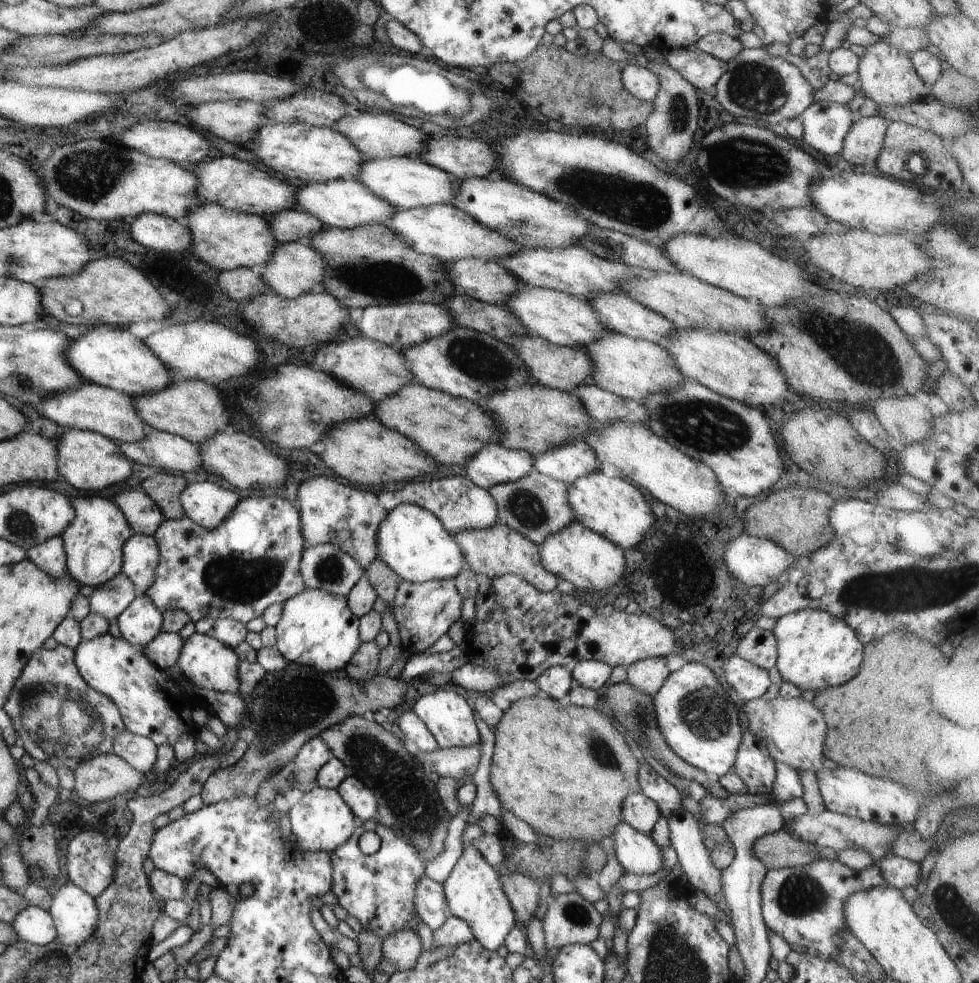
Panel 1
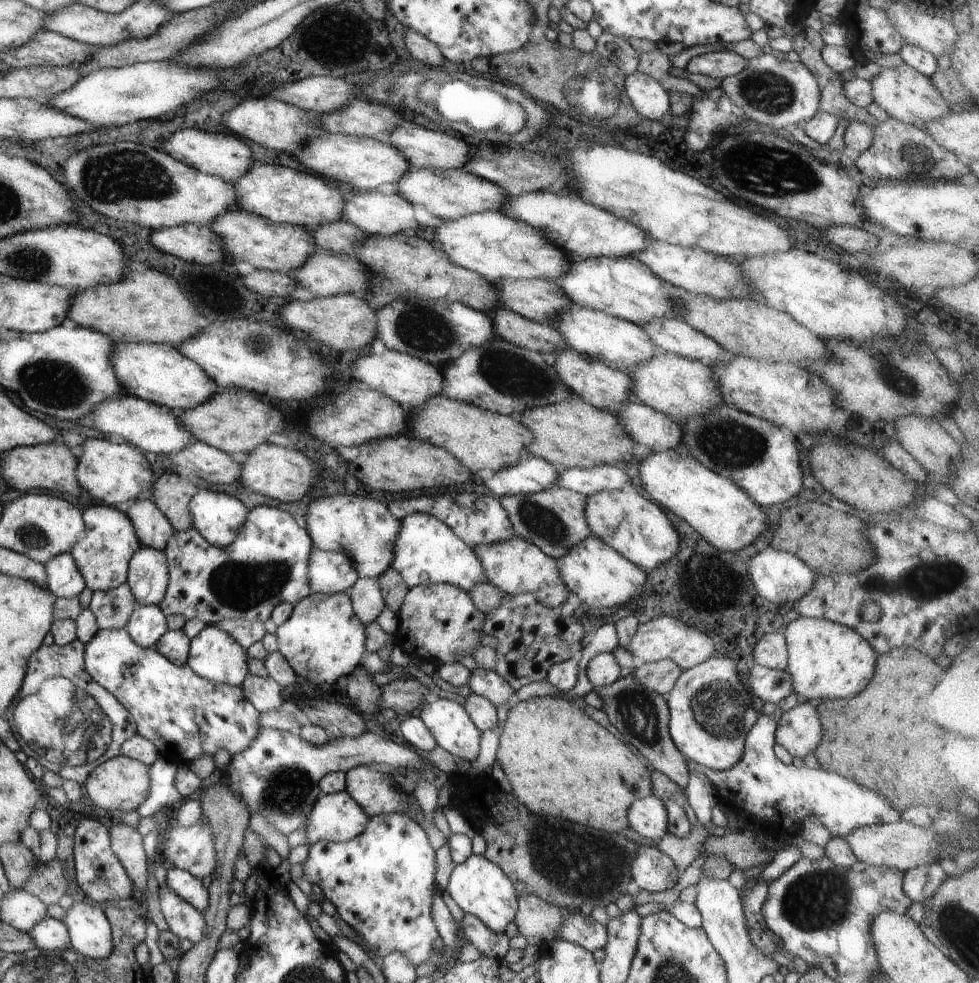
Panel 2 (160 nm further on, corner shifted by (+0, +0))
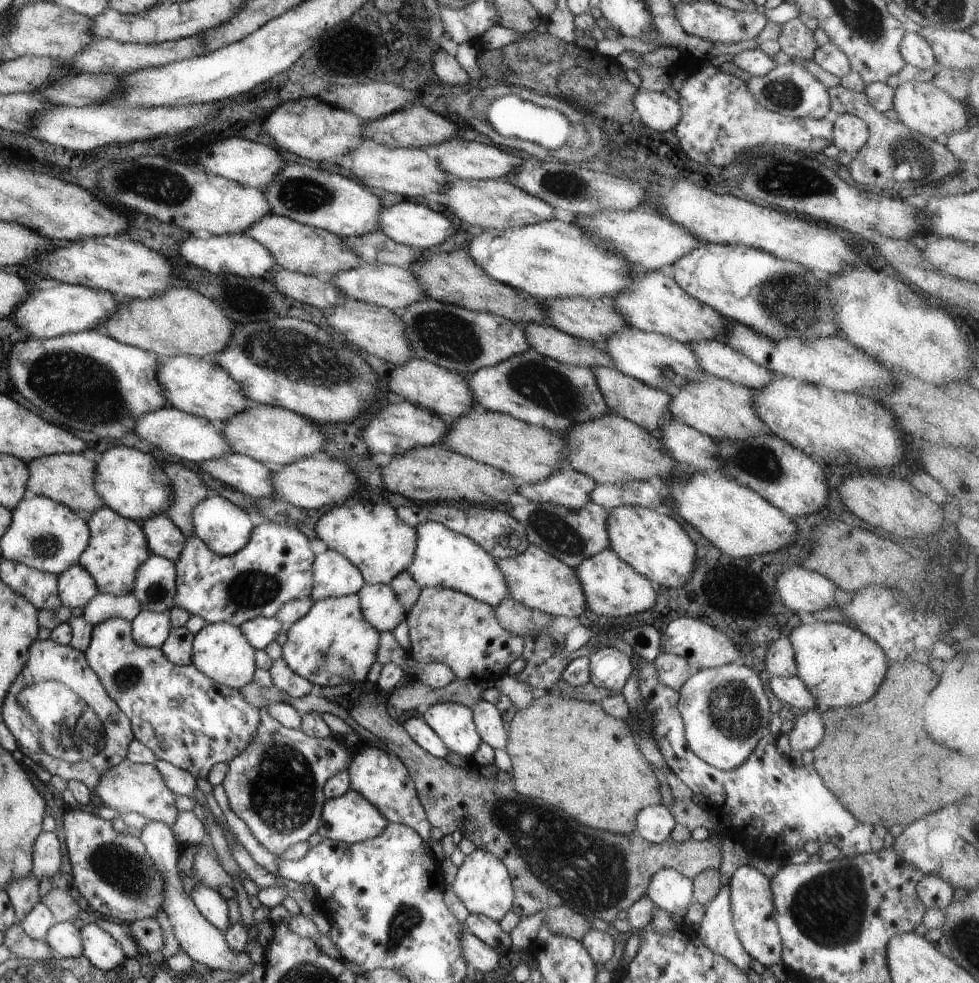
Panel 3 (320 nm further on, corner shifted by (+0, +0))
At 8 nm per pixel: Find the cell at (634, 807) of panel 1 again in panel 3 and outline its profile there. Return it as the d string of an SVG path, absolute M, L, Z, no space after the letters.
M662 804L643 808L637 816L637 825L632 834L651 843L661 845L670 838L671 830L677 825L672 813Z

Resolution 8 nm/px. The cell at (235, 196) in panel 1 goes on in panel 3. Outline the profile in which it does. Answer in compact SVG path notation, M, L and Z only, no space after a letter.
M290 161L274 177L270 186L265 188L264 194L272 214L288 217L312 228L327 230L344 239L382 231L379 227L379 214L383 204L388 204L388 201L383 201L370 191L370 187L358 179L354 180L352 176L346 178L328 170L306 168Z

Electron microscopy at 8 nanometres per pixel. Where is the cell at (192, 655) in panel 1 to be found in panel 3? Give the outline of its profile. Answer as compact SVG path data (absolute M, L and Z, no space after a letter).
M206 623L204 628L194 635L191 662L212 680L236 690L252 683L257 669L255 648L243 635L242 629L232 623Z

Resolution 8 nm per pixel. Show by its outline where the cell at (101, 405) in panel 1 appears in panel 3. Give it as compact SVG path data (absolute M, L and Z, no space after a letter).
M170 406L142 415L141 419L137 420L136 434L138 438L134 439L145 438L156 448L164 450L166 454L178 456L180 460L188 460L194 464L221 459L232 452L226 435L223 433L222 423L213 423Z

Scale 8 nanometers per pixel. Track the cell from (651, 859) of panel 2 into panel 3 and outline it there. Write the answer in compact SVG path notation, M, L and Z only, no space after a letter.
M662 869L652 877L646 896L670 915L688 919L688 907L694 902L693 881L677 870Z

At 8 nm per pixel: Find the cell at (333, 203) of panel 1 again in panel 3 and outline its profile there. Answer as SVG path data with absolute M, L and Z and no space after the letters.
M404 201L393 206L383 204L382 212L379 214L379 227L386 236L397 243L423 251L440 248L443 242L458 231L444 213L437 213L420 203L412 203L412 201Z

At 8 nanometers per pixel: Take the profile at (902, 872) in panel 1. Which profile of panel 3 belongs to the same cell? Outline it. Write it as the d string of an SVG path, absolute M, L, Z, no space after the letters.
M924 875L916 885L918 898L927 909L942 909L952 903L955 888L943 878Z

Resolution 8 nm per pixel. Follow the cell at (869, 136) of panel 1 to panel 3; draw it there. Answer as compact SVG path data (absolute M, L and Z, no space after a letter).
M839 113L831 116L833 123L833 144L839 150L851 155L862 148L869 137L867 124L852 113Z

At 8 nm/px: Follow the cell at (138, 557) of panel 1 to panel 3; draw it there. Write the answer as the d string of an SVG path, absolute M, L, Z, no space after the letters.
M155 554L138 567L133 593L144 611L166 613L175 606L176 577L174 563Z

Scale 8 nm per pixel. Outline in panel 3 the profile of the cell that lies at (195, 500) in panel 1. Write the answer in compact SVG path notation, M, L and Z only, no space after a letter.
M210 493L194 507L193 525L195 536L200 538L212 552L219 555L233 555L242 550L250 540L254 522L249 514L223 496Z

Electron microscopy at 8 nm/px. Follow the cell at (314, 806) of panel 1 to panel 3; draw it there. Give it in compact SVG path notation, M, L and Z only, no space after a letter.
M350 790L342 796L325 799L321 812L321 823L318 834L325 839L338 841L344 844L356 844L380 836L389 823L387 818L364 795Z

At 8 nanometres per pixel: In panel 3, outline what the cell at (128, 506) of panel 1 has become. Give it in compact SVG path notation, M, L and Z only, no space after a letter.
M164 514L141 522L148 537L149 550L175 563L182 554L187 536Z

